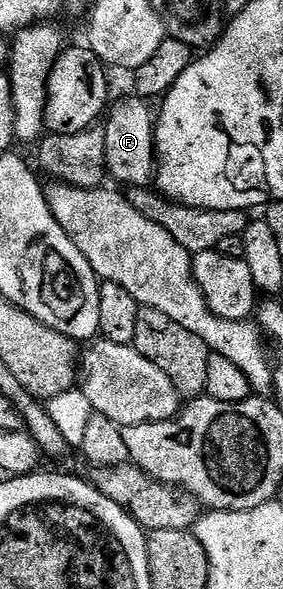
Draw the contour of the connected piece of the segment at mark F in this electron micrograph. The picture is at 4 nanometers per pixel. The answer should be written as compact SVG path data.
M138 95L123 97L112 104L105 114L105 159L110 180L123 187L147 187L154 182L157 158L155 155L156 114L146 100Z

